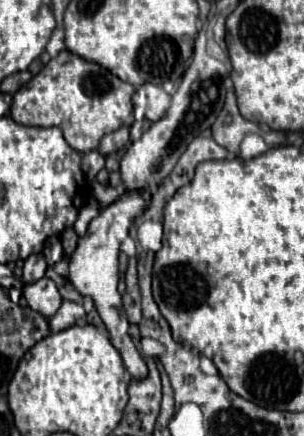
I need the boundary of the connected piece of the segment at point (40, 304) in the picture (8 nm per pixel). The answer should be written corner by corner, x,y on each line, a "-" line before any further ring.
47,277
35,281
33,285
23,285
23,297
28,306
45,317
53,317
61,307
61,295
55,283

